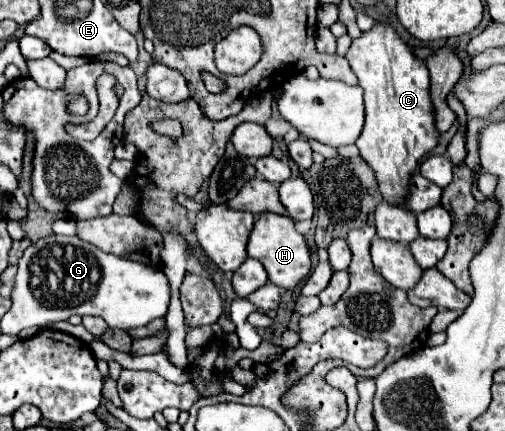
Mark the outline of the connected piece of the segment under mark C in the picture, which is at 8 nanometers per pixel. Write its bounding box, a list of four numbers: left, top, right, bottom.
[346,22,440,208]

